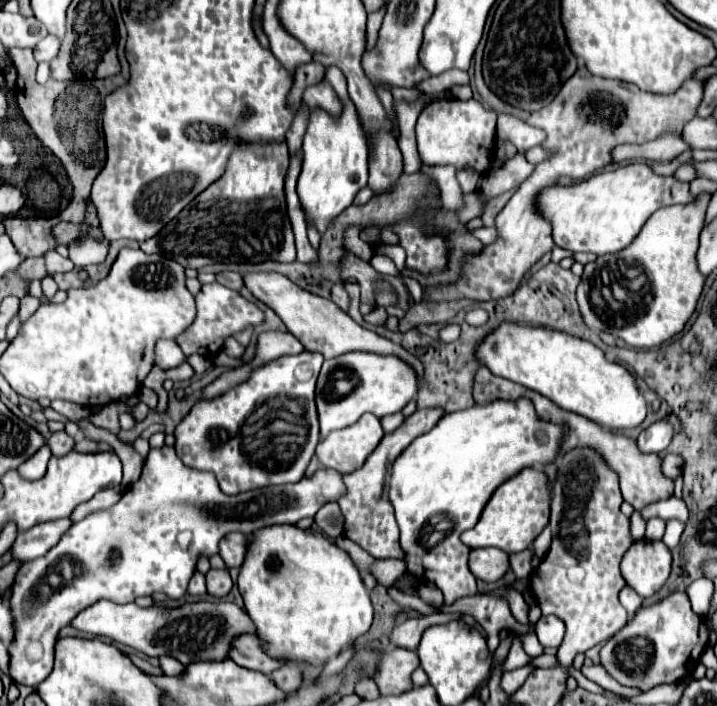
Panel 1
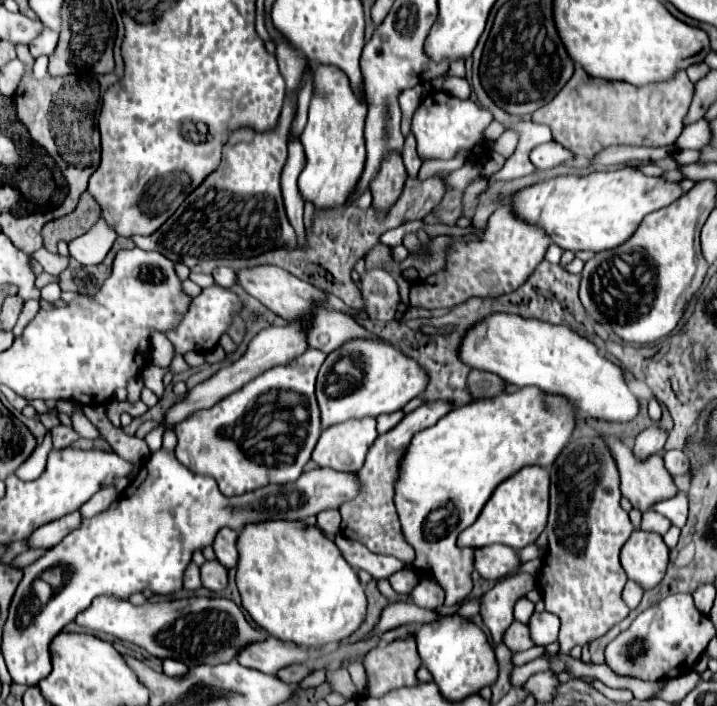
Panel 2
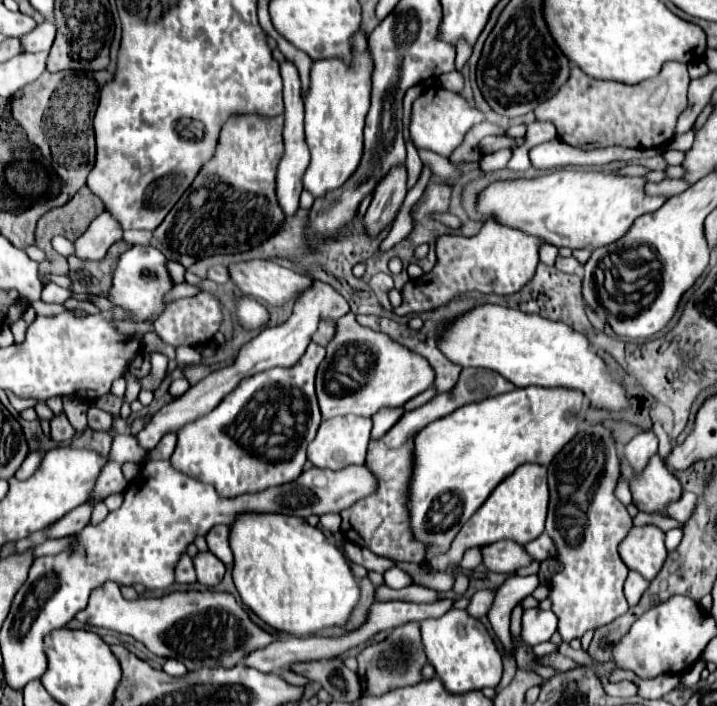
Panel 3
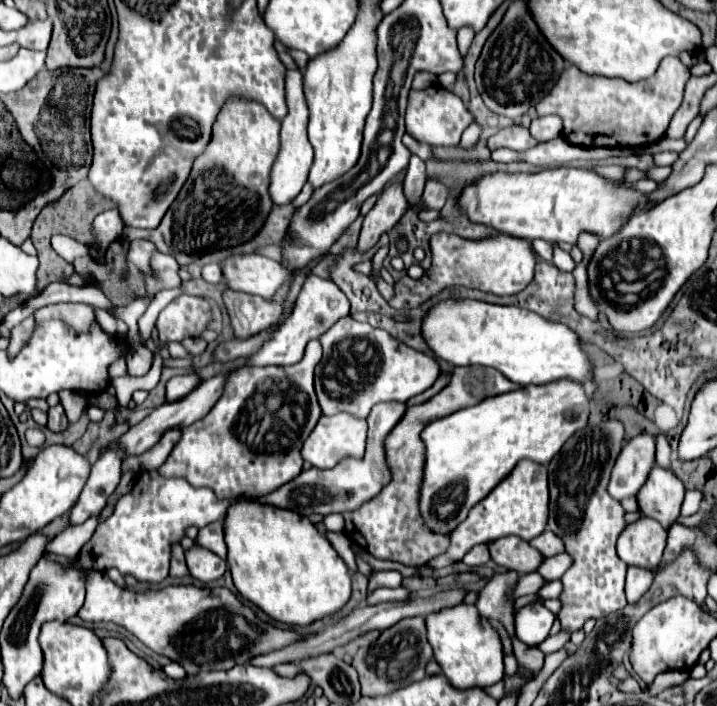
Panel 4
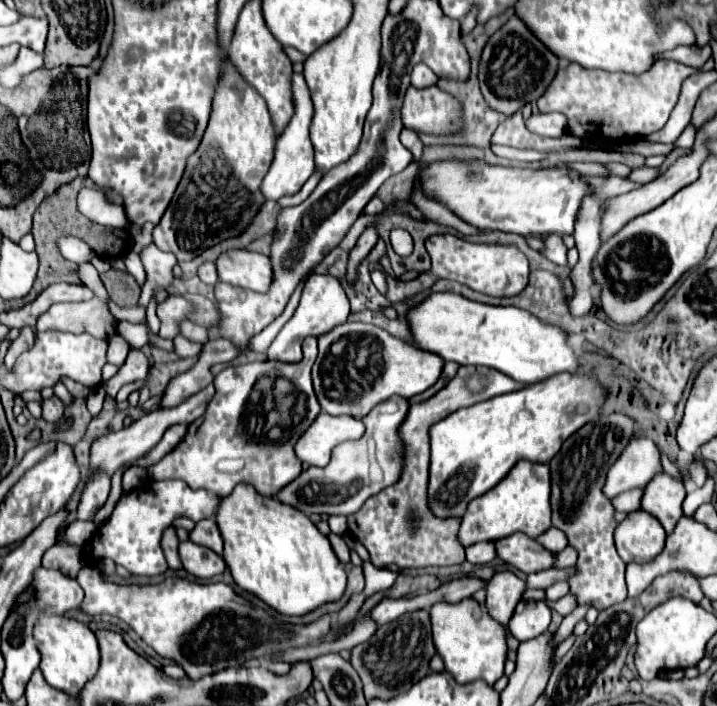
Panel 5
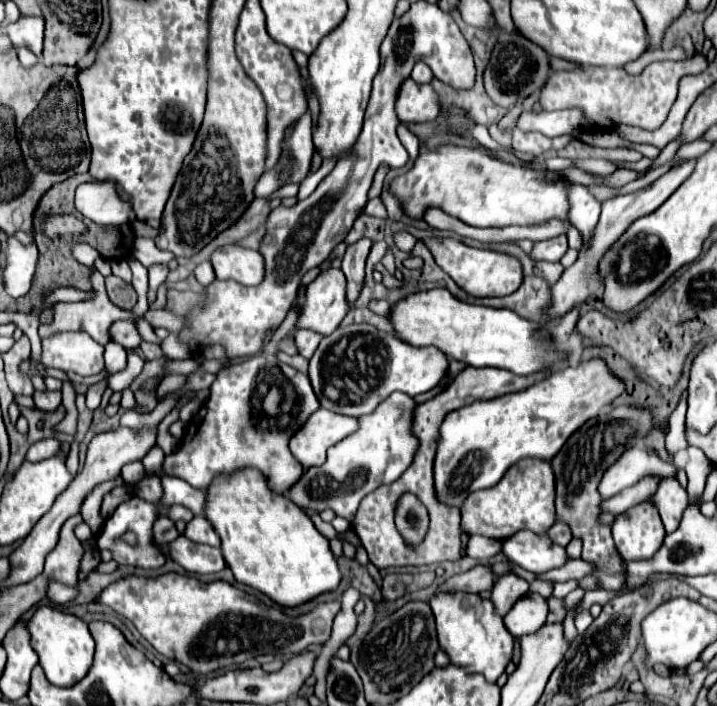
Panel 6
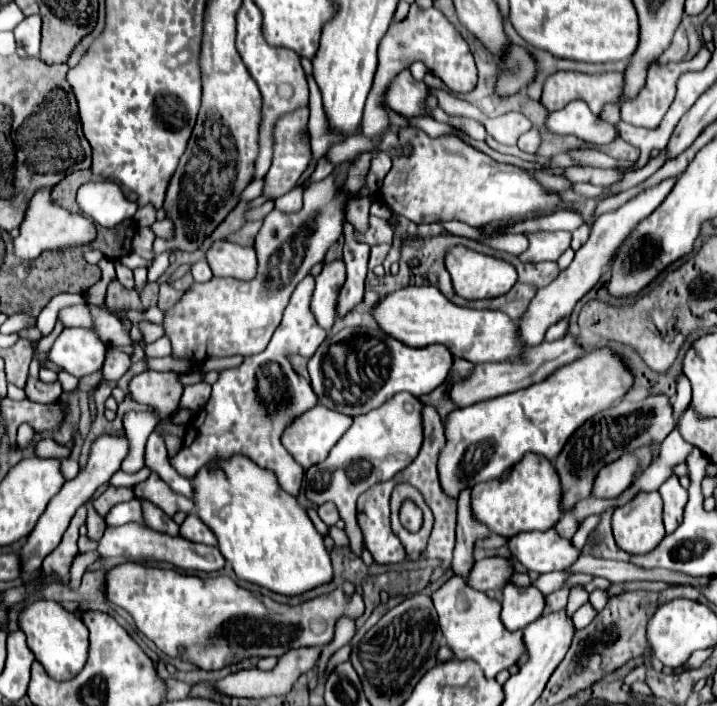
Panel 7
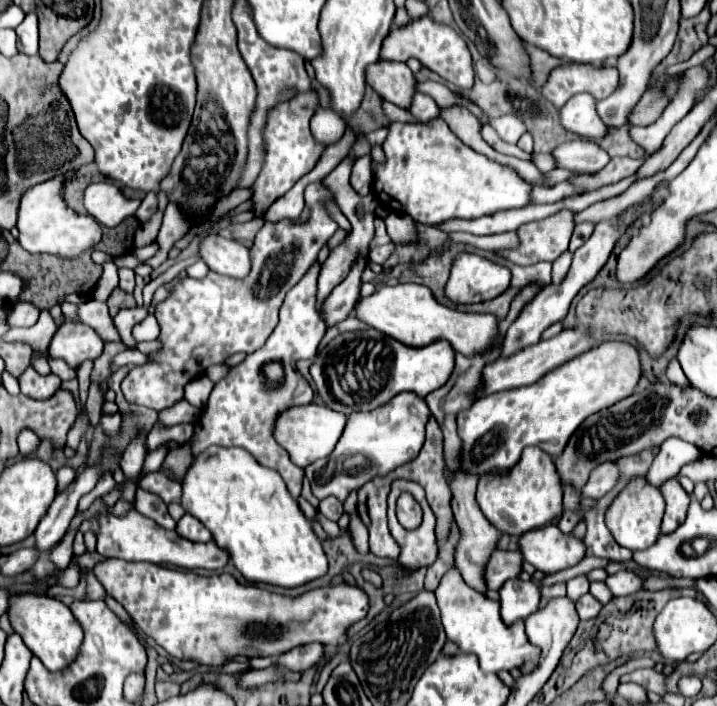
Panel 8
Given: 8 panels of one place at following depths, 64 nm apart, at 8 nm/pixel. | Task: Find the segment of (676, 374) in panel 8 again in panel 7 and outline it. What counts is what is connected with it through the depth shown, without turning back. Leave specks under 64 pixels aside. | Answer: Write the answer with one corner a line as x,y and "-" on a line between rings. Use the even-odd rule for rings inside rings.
684,374
676,378
676,396
673,403
674,420
678,420
687,408
692,396
691,384

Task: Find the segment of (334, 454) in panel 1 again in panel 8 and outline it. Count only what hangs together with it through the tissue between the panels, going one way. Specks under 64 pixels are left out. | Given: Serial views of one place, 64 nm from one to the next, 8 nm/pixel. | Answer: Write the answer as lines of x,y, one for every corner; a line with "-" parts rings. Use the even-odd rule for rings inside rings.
306,404
300,408
290,408
288,412
282,412
276,418
276,426
272,432
274,432
276,442
290,454
290,458
296,462
296,466
306,468
316,458
326,458
334,450
344,426
346,426
344,414
334,412
326,406
318,406
318,404
308,406

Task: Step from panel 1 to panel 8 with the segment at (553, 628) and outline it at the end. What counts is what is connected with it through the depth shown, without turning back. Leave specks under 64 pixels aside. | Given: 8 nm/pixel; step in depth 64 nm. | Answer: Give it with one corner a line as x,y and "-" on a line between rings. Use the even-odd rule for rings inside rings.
512,578
500,588
500,606
502,606
502,620
512,624
516,620
526,620
532,612
540,606
540,590
534,580
520,580

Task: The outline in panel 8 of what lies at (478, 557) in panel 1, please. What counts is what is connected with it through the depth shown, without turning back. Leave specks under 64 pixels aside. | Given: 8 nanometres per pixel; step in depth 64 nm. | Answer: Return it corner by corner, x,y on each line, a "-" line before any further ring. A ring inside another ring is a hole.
554,524
526,532
520,538
520,550
526,562
548,574
576,566
586,556
584,540
576,538
574,534
560,532
560,528

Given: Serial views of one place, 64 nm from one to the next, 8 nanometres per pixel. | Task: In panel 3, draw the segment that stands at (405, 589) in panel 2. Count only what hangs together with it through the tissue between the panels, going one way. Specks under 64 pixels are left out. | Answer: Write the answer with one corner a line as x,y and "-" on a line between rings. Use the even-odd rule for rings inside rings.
388,568
384,572
384,584
398,590
398,588
404,588
404,586
412,584
412,578
406,572
402,572
400,568

